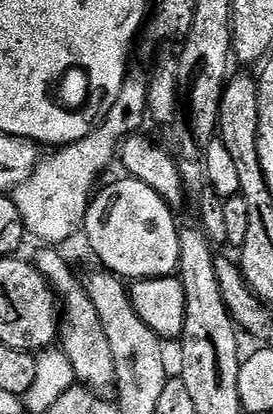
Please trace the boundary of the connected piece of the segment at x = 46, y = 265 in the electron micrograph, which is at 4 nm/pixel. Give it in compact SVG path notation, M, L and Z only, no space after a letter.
M41 249L35 258L37 272L44 277L57 294L63 314L59 319L59 343L66 357L77 374L77 383L90 389L112 388L117 382L115 373L115 357L111 357L111 341L103 329L103 321L99 321L99 313L95 305L91 305L91 297L85 291L84 282L69 268L69 263L57 249Z

